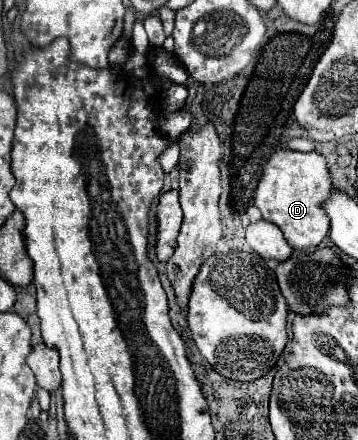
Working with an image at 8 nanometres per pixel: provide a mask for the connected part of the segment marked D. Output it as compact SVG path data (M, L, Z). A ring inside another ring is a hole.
M277 150L263 166L263 176L253 192L253 202L265 220L281 228L291 248L307 250L315 248L329 232L329 218L321 206L331 196L331 190L333 178L327 170L325 158L319 152ZM295 168L299 170L295 172Z

